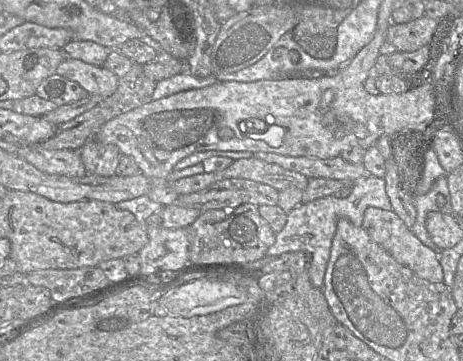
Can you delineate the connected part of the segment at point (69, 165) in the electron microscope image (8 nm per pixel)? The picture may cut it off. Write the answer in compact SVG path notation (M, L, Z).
M36 145L22 152L20 157L47 174L70 177L82 177L86 174L80 154L76 150L47 150Z

